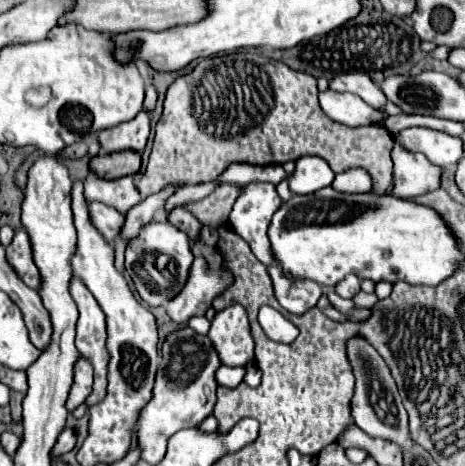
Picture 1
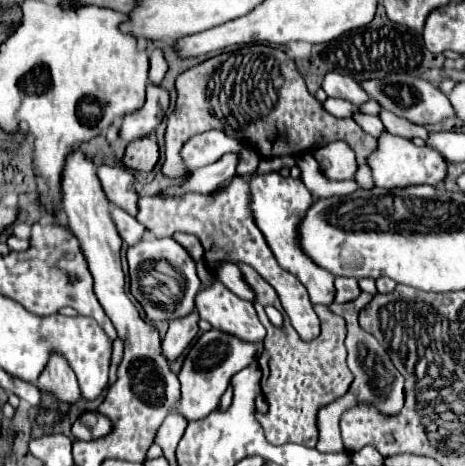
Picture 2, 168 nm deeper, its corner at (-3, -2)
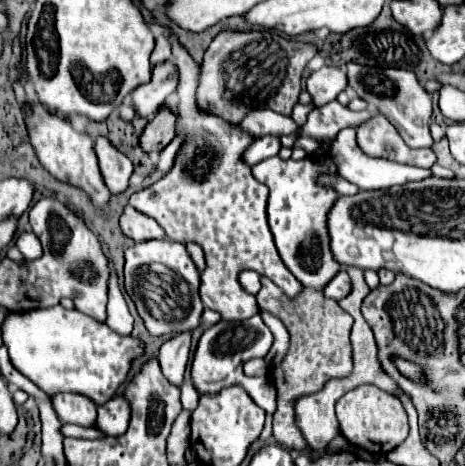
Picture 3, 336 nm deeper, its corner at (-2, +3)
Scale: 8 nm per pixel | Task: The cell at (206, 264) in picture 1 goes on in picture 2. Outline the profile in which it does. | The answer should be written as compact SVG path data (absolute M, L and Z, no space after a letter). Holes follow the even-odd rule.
M197 310L187 314L187 318L175 318L175 320L169 322L169 330L167 330L165 340L163 340L163 354L167 356L169 362L175 360L177 356L185 354L191 340L199 332L197 322L199 322L199 312Z

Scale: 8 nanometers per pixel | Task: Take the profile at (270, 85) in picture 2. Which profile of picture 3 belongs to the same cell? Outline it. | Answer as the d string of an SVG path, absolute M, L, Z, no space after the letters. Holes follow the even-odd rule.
M220 31L204 53L200 67L198 105L230 123L238 123L248 111L268 107L280 115L292 115L302 89L302 71L318 53L316 45L272 35L268 31Z

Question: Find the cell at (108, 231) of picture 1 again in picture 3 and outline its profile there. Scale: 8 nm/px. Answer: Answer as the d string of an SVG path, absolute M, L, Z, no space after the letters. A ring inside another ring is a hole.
M130 205L124 209L120 223L122 223L124 235L134 239L136 243L142 243L142 241L148 241L148 239L164 239L166 237L164 229L152 217L146 217L144 213L136 211Z

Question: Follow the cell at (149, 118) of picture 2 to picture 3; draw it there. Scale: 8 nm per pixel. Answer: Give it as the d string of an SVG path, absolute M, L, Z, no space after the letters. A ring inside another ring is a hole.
M168 59L164 63L154 65L150 81L146 85L140 85L132 93L138 115L144 115L144 117L154 115L164 105L166 97L176 91L176 85L178 85L178 69L174 61Z

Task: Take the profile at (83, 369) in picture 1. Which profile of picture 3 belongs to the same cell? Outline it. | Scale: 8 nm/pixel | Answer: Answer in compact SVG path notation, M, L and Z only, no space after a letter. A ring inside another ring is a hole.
M62 305L50 309L34 309L26 313L10 313L2 323L2 339L8 347L12 365L30 381L34 381L48 397L54 397L56 393L78 393L90 397L96 405L110 401L118 393L118 389L128 381L132 361L144 355L144 341L132 335L118 335L106 323L84 315L78 309L68 311Z

